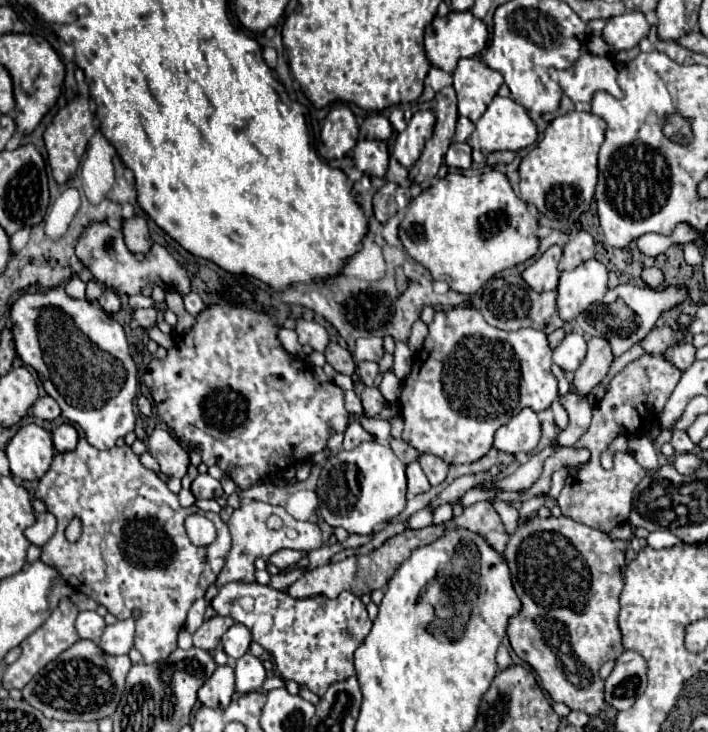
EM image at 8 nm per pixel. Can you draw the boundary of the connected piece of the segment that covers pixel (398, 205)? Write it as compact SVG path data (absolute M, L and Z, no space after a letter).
M387 182L381 190L377 190L377 194L373 196L373 212L375 218L385 224L391 216L395 216L399 210L403 210L409 204L409 194L405 188Z

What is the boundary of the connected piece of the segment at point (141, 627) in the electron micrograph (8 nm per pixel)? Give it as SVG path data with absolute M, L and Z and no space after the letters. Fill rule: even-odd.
M85 438L79 440L73 452L55 454L51 468L39 480L35 496L43 500L47 510L57 518L57 532L41 548L41 562L55 568L77 592L87 594L97 604L103 604L113 616L117 616L117 620L125 620L139 610L141 616L135 620L135 648L143 654L147 664L165 660L177 648L177 634L185 626L191 604L201 598L211 584L215 584L231 550L231 534L221 516L215 512L203 512L197 506L183 508L177 494L173 494L153 470L147 470L139 462L139 456L131 446L97 450ZM189 514L207 516L215 524L217 540L213 544L191 544L185 532L185 518ZM73 518L81 520L81 538L77 542L69 542L65 538L65 528Z

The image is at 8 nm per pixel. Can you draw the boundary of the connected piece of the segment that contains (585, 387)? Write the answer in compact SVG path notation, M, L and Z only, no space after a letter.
M599 336L589 338L587 356L581 362L581 366L579 366L579 370L575 372L575 378L573 378L575 392L579 396L587 396L605 378L611 362L613 362L613 354L611 354L609 342L601 340Z

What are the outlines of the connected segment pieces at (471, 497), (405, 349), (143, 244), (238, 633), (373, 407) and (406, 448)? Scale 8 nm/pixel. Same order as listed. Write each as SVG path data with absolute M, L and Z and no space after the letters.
M469 490L469 492L463 496L461 504L463 504L463 506L471 506L471 504L475 504L475 502L479 502L479 500L489 500L489 498L493 498L495 494L499 494L499 490L489 490L489 492L485 492L485 490Z
M397 342L395 346L395 366L393 366L393 374L399 380L405 380L409 370L411 370L411 362L413 362L413 352L409 350L409 346L405 342Z
M133 216L129 220L123 220L123 238L127 248L133 254L139 254L139 252L145 254L151 248L147 220L143 216Z
M233 624L225 636L223 636L223 648L227 652L227 656L231 658L241 658L251 644L251 632L243 626L243 624Z
M365 386L365 390L361 392L361 402L363 402L363 410L369 418L377 416L385 404L383 394L379 392L377 386Z
M391 440L389 444L391 444L391 450L397 454L397 458L399 458L403 464L411 464L411 462L415 462L415 460L419 458L419 452L417 452L413 446L405 444L403 440Z

